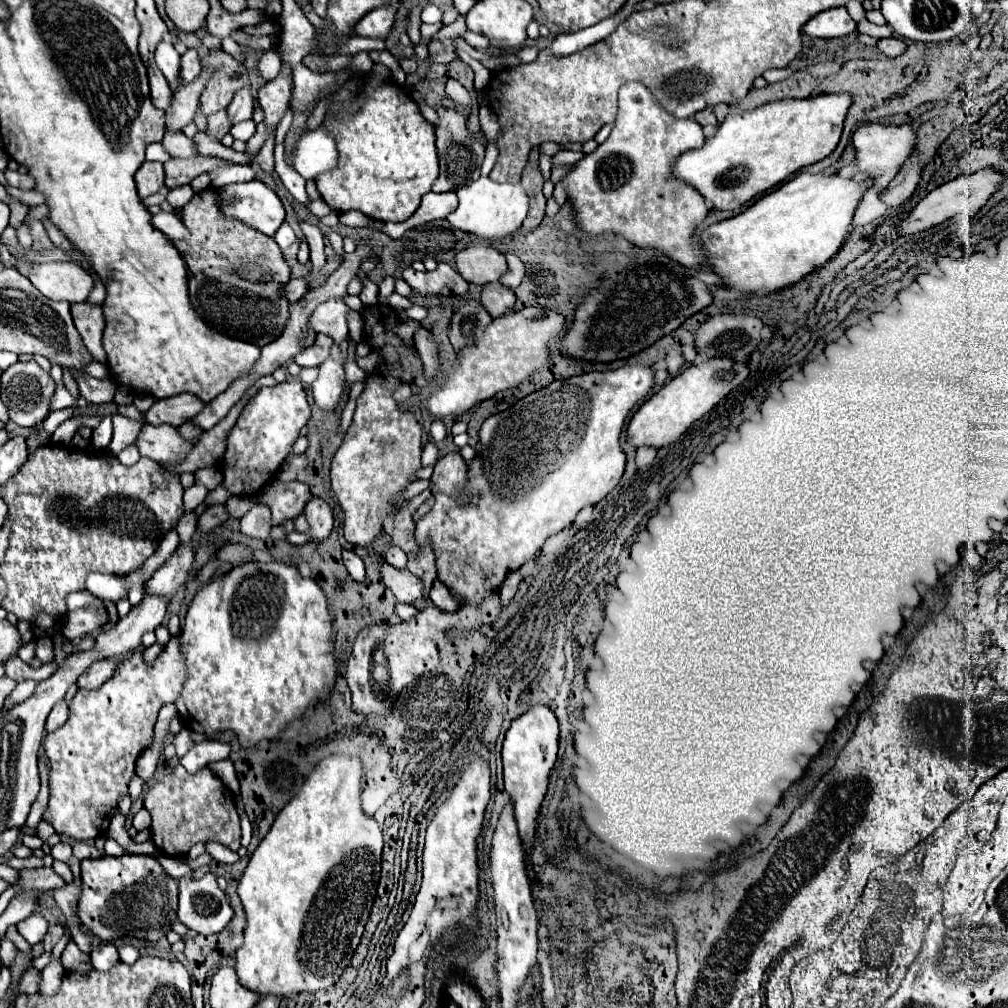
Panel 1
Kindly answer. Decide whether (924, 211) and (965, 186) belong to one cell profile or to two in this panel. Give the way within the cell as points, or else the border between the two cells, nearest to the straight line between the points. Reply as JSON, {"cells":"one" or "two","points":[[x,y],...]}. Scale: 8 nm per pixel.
{"cells":"one","points":[[927,207]]}

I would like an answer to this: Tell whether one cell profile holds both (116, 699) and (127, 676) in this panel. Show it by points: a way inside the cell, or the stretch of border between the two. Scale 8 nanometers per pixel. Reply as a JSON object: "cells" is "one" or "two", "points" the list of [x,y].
{"cells":"one","points":[[116,695],[132,683]]}

